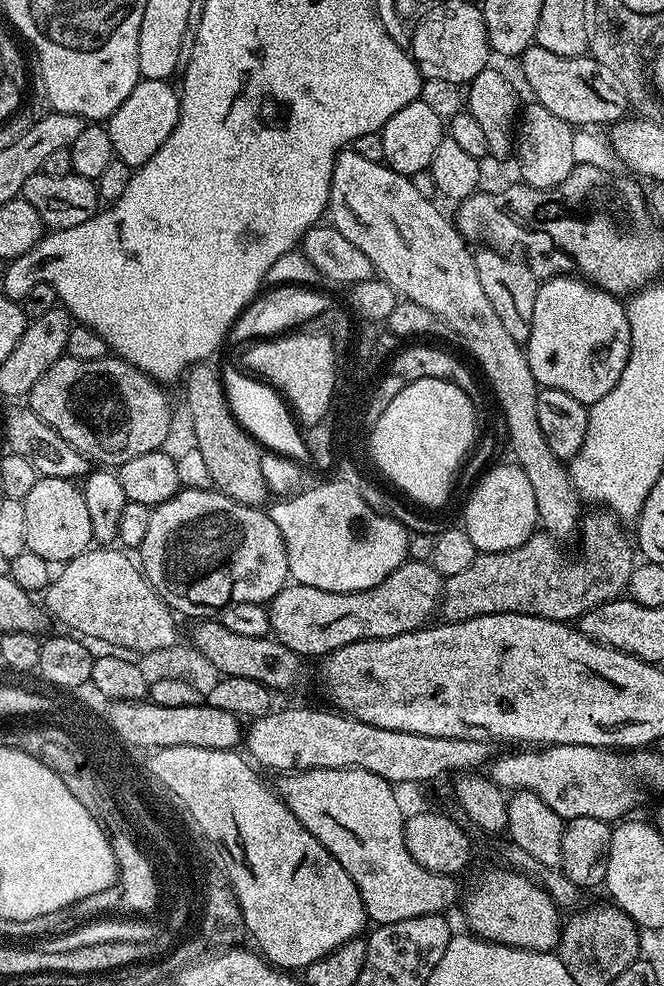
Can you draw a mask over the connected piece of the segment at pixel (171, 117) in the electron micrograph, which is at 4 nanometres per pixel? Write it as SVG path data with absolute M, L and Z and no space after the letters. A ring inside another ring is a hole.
M141 78L130 90L130 95L126 97L126 102L114 110L114 114L108 117L106 127L110 134L110 146L115 159L126 162L130 169L138 169L170 138L172 131L176 129L176 123L180 117L181 93L172 89L173 85L166 80L145 80Z

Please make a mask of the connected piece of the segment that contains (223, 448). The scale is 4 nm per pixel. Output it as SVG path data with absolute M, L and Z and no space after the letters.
M211 363L192 365L182 377L184 404L192 419L194 446L202 454L210 470L215 491L222 492L240 504L263 505L270 496L265 478L262 476L262 447L239 422L227 402L221 373L211 368Z

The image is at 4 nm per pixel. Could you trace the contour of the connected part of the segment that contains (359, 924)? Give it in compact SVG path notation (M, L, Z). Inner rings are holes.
M170 746L169 748L157 748L149 755L152 757L148 760L147 771L160 788L161 786L169 788L169 790L180 799L180 804L188 811L189 818L192 819L210 839L217 840L217 842L224 847L224 852L228 855L229 860L229 863L227 862L226 864L229 882L233 888L234 894L237 896L237 902L240 904L247 935L249 937L252 935L253 938L256 939L257 945L255 944L255 947L259 949L264 959L267 960L269 964L281 970L297 970L296 968L306 970L311 964L321 960L323 956L329 956L338 946L342 946L348 940L357 939L357 937L365 931L364 924L366 925L366 915L364 913L364 902L358 892L358 886L354 886L350 874L346 874L346 870L342 870L342 866L330 855L326 850L326 846L322 846L322 842L318 842L318 838L314 838L314 834L310 834L310 830L306 830L306 826L302 826L302 822L298 822L298 818L294 818L290 806L286 806L286 802L280 797L279 792L274 790L273 785L271 783L267 784L267 782L259 776L261 773L257 771L243 755L240 757L238 753L239 751L236 750L210 750L209 748L199 748L198 746Z

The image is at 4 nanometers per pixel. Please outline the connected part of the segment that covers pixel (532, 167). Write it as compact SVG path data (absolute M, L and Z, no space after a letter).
M530 102L523 107L515 131L514 161L518 168L517 176L532 188L559 188L560 183L576 169L574 158L573 125L566 123L558 114L550 114L546 106Z

